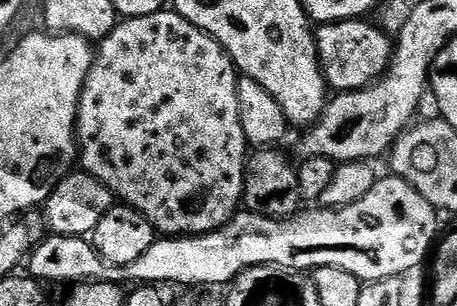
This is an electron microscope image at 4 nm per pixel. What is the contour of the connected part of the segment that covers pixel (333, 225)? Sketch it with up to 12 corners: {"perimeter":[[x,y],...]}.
{"perimeter":[[377,178],[354,205],[247,209],[110,265],[45,234],[45,284],[220,287],[251,267],[404,277],[437,242],[435,207]]}

